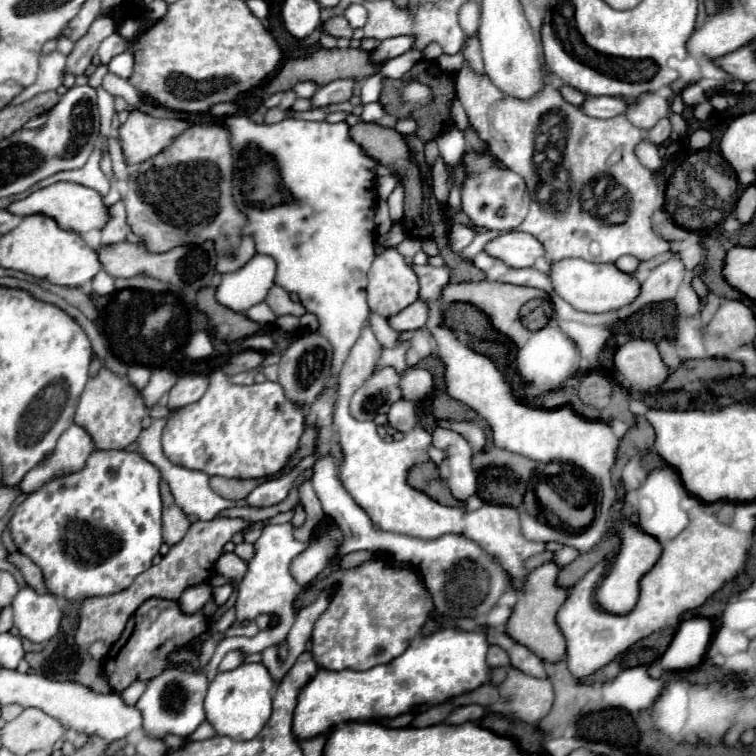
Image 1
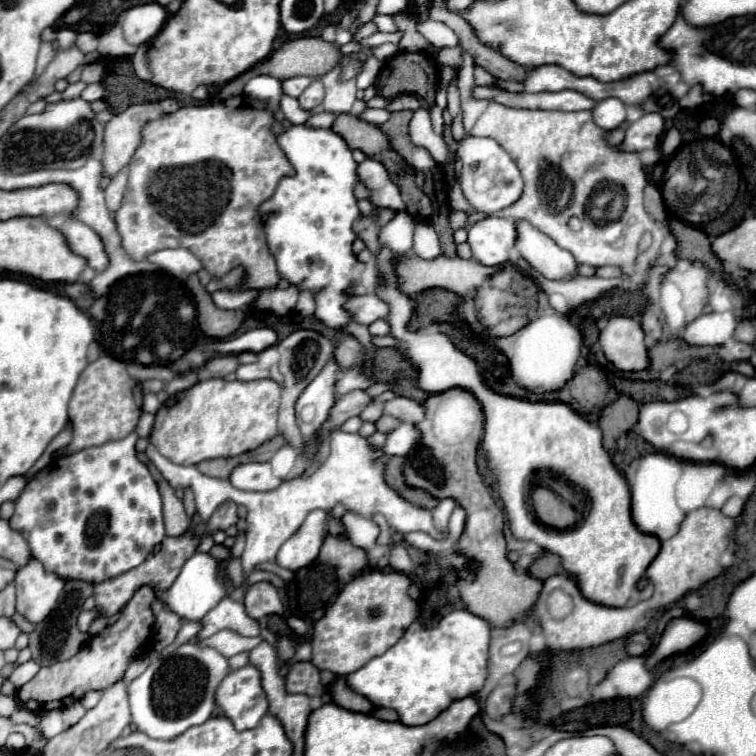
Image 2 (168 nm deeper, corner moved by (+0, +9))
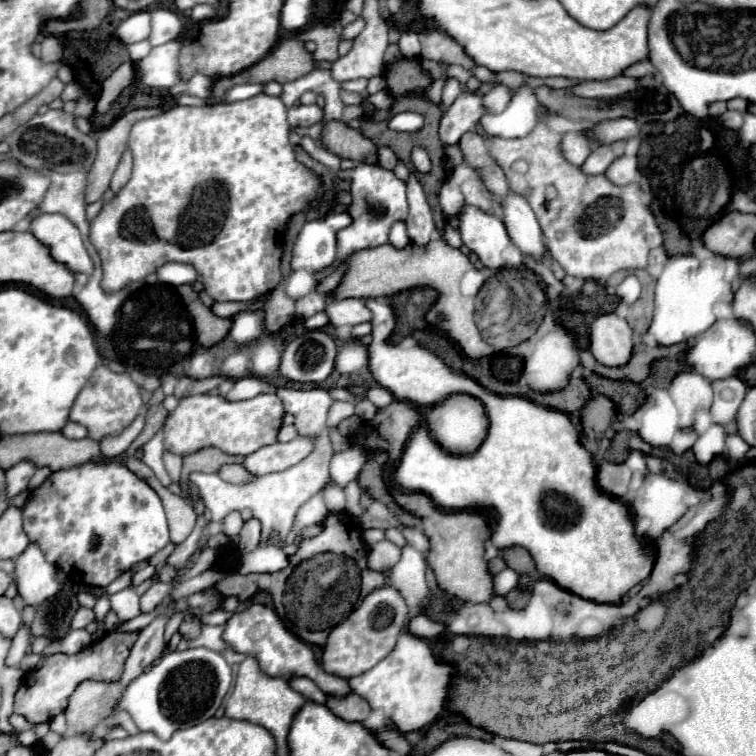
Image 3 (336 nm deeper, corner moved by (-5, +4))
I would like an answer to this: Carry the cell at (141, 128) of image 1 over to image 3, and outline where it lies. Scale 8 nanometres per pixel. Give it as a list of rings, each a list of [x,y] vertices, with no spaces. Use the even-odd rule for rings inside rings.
[[[161,107],[129,111],[121,119],[117,119],[111,127],[107,127],[99,133],[95,165],[91,167],[91,171],[87,175],[89,177],[89,181],[87,181],[87,203],[101,199],[105,195],[105,191],[109,189],[109,183],[111,183],[111,177],[119,165],[119,159],[127,149],[129,131],[131,131],[133,123],[147,119],[147,117],[155,117],[159,113],[163,113]]]

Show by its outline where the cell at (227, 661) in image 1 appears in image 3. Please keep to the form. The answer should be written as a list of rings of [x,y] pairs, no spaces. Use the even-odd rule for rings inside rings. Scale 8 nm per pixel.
[[[205,647],[169,651],[159,665],[149,667],[123,691],[115,713],[127,711],[139,731],[151,731],[167,741],[175,731],[211,719],[221,707],[221,701],[227,695],[231,681],[231,665],[217,651]]]

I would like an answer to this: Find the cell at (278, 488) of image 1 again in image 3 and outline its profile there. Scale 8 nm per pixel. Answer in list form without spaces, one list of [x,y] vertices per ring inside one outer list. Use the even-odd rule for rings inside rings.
[[[225,465],[221,471],[219,471],[219,477],[229,481],[229,483],[235,483],[235,485],[245,485],[249,481],[255,479],[253,473],[249,473],[243,465]]]

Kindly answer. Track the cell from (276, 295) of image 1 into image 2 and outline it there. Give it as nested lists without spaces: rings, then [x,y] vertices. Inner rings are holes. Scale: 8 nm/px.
[[[238,94],[220,102],[182,106],[172,114],[144,124],[140,146],[128,164],[130,190],[124,192],[122,206],[114,214],[124,252],[140,262],[164,248],[188,248],[202,262],[210,278],[222,278],[234,268],[244,268],[246,278],[240,290],[276,286],[280,276],[274,256],[270,256],[266,248],[266,234],[258,208],[274,194],[278,180],[294,174],[294,168],[282,148],[278,148],[276,134],[272,132],[274,114],[276,110],[270,102]]]

